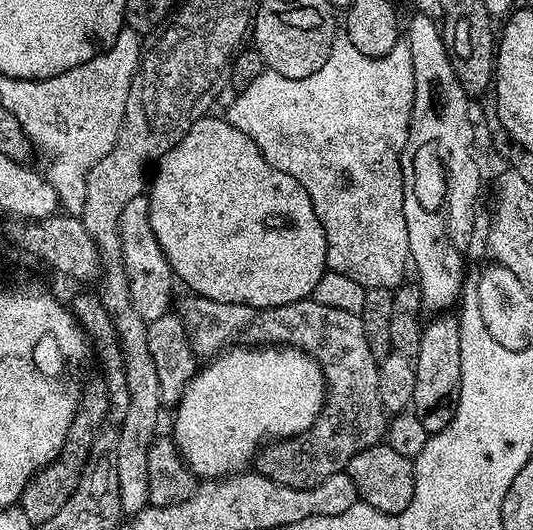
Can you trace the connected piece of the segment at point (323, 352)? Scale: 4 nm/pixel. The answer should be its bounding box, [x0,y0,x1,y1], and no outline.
[177,293,389,488]

